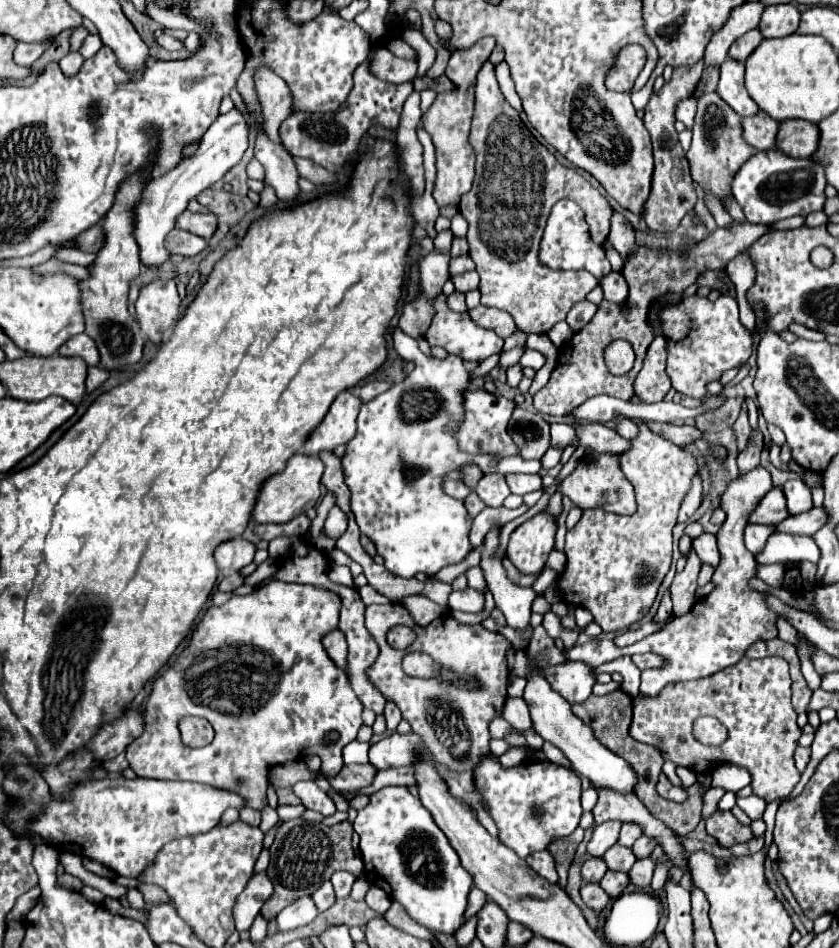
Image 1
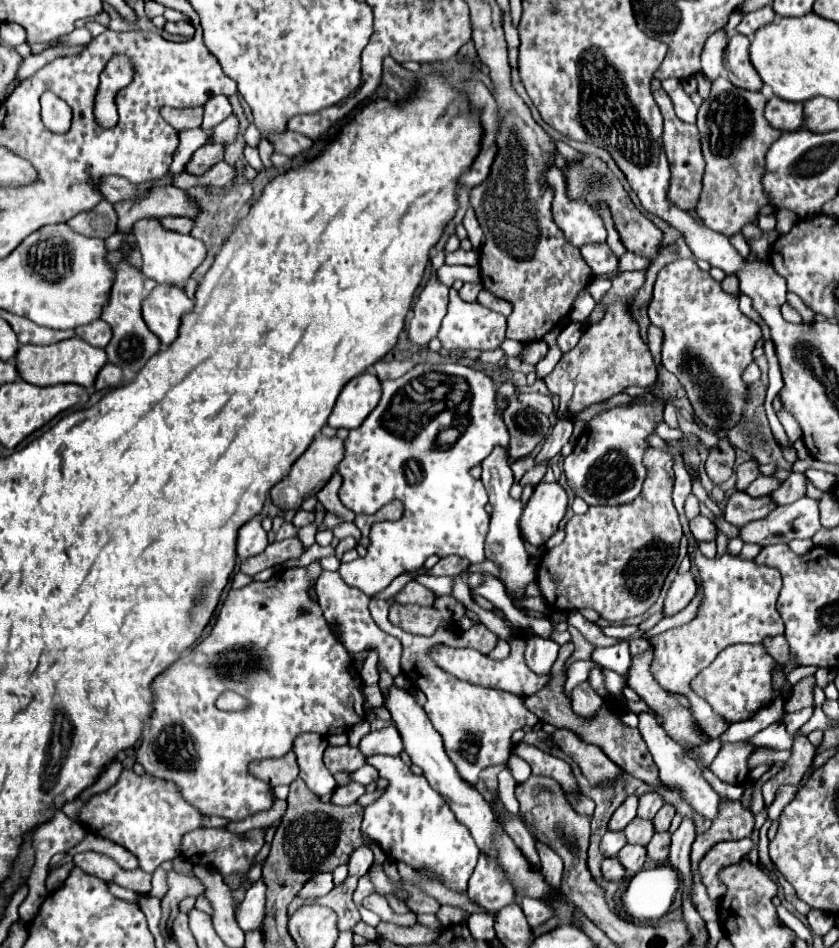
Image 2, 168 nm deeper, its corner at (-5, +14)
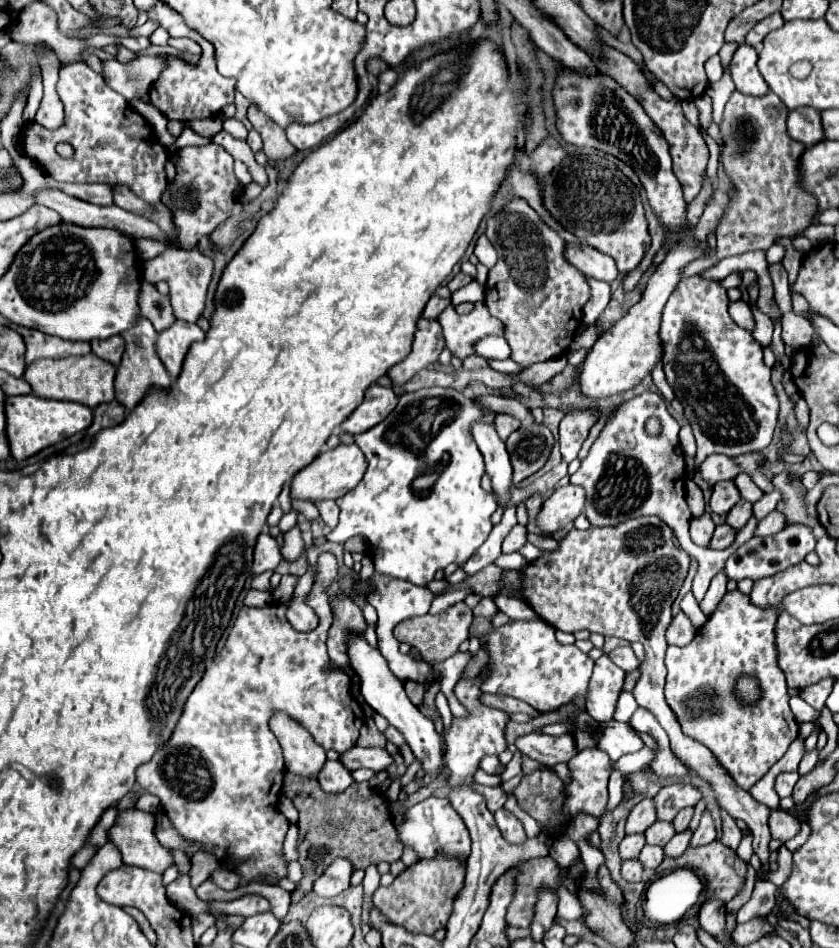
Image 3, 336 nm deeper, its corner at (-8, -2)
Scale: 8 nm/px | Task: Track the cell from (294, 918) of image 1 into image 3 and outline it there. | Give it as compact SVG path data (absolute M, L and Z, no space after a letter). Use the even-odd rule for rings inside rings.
M335 860L335 864L331 864L327 868L327 872L315 882L313 892L317 896L321 896L321 898L335 898L343 890L349 888L351 874L353 874L351 862L347 862L347 860Z

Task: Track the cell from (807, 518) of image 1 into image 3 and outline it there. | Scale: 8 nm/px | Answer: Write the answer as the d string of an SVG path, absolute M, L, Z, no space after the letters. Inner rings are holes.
M789 524L777 534L753 536L743 546L739 546L739 550L727 560L725 574L727 574L727 578L733 578L733 580L741 580L741 578L759 580L759 578L771 576L771 574L775 574L779 570L785 570L785 568L789 568L793 564L799 564L809 552L815 550L815 544L817 544L817 538L813 536L813 530L809 526L805 526L805 524Z

